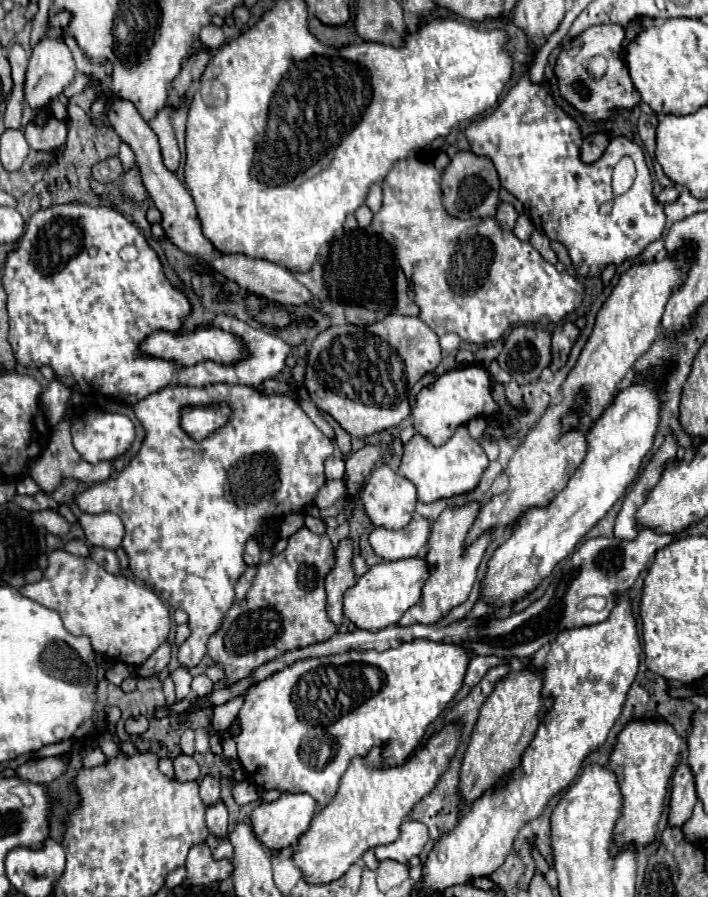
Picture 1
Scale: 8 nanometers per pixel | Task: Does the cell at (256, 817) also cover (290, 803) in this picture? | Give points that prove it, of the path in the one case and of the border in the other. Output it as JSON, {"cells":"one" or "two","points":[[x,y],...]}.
{"cells":"one","points":[[268,820]]}

